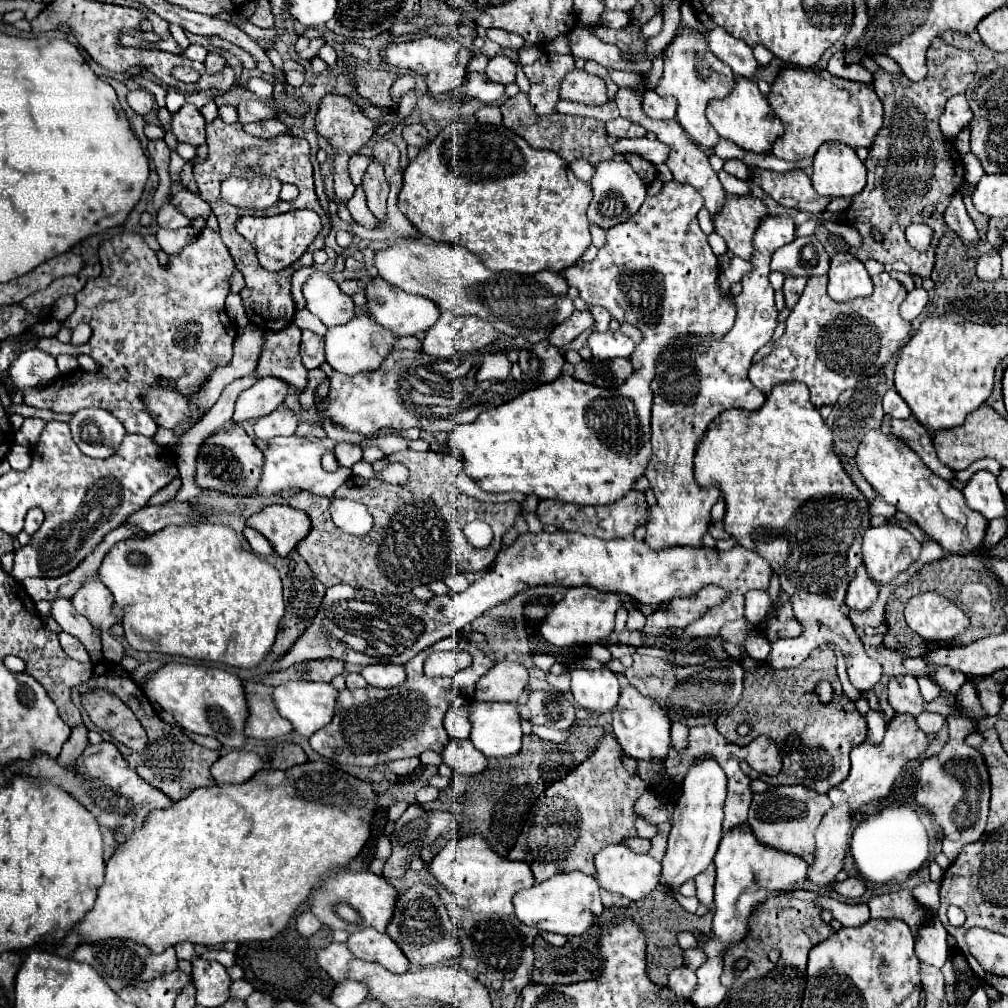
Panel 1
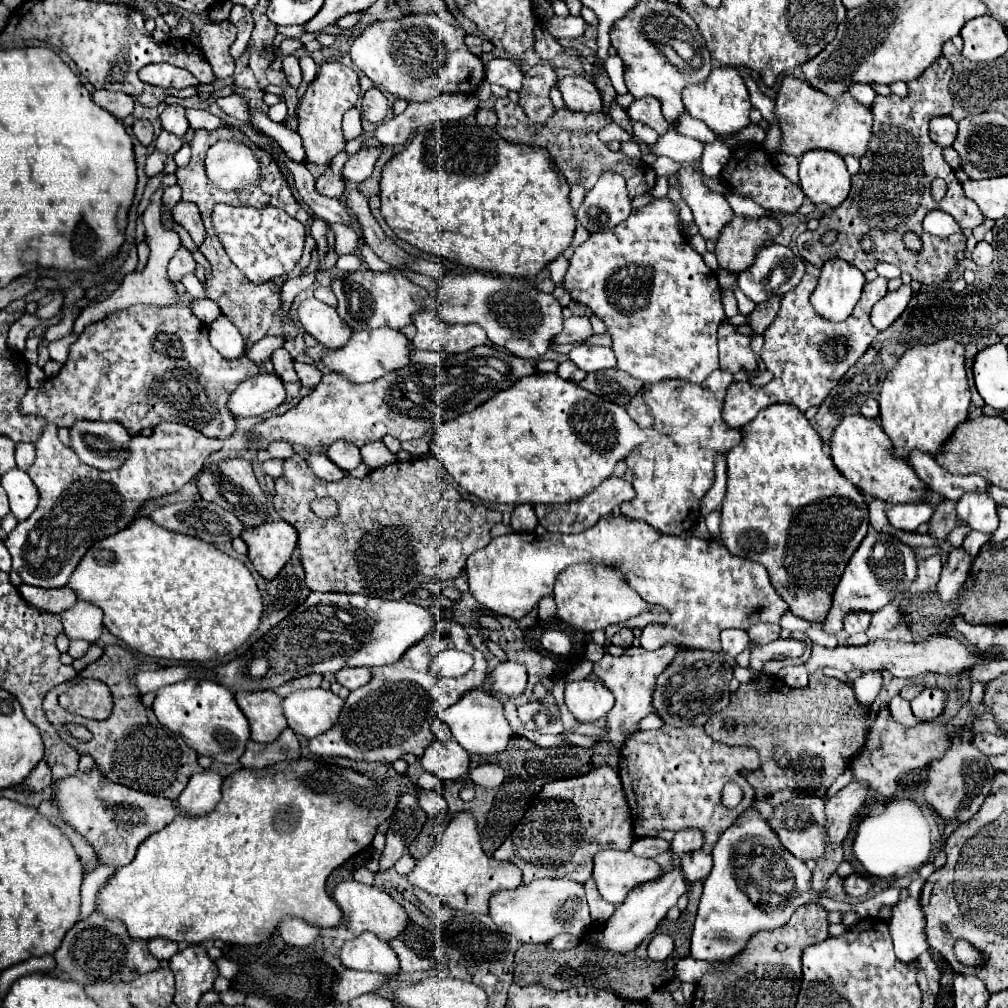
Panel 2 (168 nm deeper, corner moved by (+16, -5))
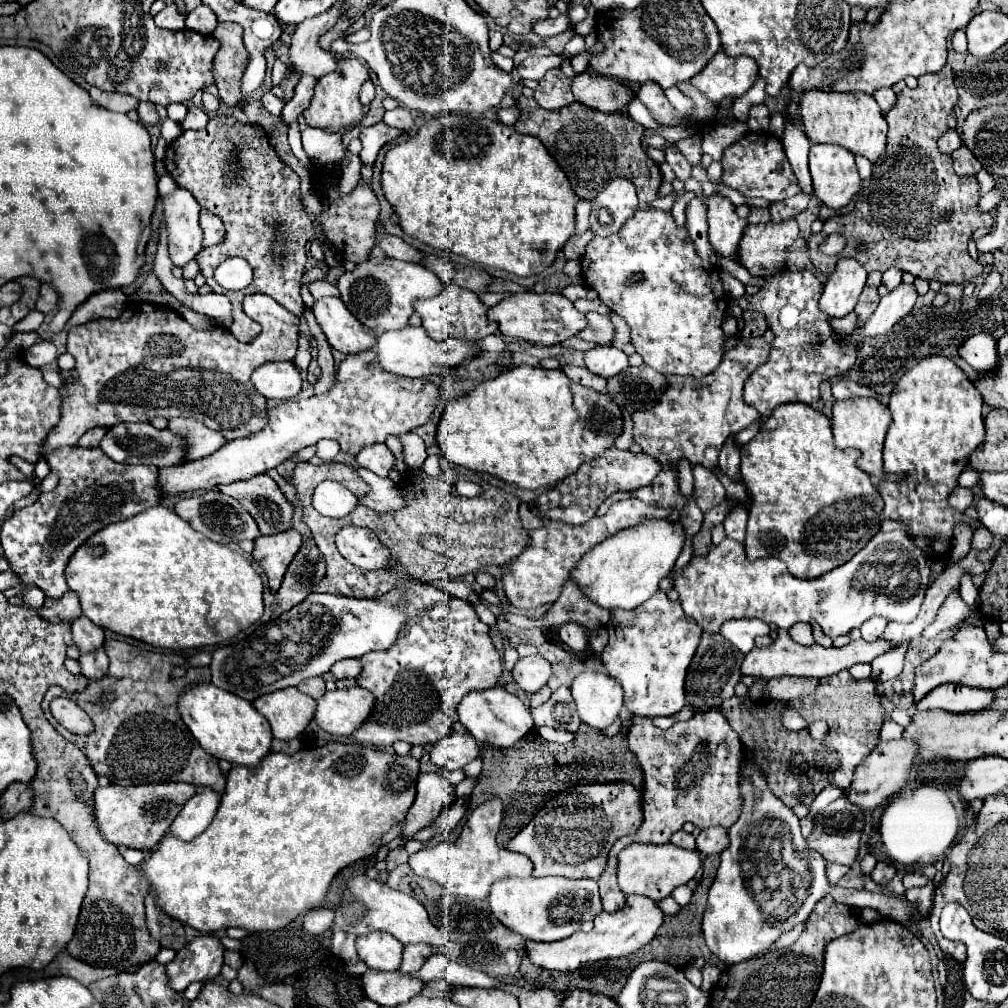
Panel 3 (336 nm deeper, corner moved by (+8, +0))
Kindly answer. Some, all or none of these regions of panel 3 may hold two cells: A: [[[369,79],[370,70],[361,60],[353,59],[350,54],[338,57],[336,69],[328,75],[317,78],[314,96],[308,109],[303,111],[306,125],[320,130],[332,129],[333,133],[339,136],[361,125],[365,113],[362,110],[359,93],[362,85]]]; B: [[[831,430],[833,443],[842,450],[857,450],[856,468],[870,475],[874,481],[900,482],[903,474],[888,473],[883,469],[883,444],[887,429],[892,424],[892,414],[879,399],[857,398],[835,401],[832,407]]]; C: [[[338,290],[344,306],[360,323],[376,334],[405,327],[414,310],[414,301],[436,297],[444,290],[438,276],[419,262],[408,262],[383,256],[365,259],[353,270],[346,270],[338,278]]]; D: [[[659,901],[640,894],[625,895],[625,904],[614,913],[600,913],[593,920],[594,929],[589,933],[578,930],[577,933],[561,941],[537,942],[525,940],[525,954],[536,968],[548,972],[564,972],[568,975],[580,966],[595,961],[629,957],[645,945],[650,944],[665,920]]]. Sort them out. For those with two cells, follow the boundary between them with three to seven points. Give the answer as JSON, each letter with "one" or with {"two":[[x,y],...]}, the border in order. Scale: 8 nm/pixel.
{"A":"one","B":"one","C":"one","D":"one"}

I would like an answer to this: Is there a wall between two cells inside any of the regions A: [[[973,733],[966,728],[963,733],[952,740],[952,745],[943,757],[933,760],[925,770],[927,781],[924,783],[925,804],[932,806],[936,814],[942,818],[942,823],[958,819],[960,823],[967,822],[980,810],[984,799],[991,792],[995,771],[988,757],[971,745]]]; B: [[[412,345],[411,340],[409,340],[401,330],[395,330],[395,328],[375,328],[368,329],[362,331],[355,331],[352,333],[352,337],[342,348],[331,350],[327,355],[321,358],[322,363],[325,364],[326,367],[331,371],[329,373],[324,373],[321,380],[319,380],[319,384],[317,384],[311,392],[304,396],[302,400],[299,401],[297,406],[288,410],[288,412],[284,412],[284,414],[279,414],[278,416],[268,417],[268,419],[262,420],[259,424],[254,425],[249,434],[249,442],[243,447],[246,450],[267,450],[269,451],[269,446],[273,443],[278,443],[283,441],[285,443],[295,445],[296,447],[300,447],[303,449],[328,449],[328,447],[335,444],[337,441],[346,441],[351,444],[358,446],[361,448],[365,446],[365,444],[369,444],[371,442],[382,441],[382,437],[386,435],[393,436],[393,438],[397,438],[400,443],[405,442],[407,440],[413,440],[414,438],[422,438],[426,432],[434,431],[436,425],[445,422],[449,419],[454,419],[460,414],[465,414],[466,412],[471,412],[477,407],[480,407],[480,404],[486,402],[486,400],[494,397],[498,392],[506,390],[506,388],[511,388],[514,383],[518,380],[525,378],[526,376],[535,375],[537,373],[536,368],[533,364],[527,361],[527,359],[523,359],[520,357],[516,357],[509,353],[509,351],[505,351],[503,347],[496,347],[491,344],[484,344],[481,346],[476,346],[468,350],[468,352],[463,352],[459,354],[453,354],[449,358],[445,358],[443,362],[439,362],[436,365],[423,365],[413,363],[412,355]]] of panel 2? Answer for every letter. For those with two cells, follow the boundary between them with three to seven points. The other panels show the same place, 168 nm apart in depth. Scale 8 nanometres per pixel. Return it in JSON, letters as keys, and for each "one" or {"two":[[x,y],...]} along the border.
{"A":"one","B":{"two":[[413,363],[394,369],[371,381],[364,382],[352,382],[342,374],[331,371]]}}

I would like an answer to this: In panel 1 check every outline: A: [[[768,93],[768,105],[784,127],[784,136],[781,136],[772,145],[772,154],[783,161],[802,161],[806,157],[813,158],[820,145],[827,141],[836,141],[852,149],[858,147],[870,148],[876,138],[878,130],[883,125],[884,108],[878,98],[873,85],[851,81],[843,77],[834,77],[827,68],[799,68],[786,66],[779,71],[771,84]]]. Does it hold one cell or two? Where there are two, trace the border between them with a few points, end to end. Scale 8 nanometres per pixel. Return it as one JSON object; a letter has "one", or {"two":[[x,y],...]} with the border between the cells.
{"A":"one"}

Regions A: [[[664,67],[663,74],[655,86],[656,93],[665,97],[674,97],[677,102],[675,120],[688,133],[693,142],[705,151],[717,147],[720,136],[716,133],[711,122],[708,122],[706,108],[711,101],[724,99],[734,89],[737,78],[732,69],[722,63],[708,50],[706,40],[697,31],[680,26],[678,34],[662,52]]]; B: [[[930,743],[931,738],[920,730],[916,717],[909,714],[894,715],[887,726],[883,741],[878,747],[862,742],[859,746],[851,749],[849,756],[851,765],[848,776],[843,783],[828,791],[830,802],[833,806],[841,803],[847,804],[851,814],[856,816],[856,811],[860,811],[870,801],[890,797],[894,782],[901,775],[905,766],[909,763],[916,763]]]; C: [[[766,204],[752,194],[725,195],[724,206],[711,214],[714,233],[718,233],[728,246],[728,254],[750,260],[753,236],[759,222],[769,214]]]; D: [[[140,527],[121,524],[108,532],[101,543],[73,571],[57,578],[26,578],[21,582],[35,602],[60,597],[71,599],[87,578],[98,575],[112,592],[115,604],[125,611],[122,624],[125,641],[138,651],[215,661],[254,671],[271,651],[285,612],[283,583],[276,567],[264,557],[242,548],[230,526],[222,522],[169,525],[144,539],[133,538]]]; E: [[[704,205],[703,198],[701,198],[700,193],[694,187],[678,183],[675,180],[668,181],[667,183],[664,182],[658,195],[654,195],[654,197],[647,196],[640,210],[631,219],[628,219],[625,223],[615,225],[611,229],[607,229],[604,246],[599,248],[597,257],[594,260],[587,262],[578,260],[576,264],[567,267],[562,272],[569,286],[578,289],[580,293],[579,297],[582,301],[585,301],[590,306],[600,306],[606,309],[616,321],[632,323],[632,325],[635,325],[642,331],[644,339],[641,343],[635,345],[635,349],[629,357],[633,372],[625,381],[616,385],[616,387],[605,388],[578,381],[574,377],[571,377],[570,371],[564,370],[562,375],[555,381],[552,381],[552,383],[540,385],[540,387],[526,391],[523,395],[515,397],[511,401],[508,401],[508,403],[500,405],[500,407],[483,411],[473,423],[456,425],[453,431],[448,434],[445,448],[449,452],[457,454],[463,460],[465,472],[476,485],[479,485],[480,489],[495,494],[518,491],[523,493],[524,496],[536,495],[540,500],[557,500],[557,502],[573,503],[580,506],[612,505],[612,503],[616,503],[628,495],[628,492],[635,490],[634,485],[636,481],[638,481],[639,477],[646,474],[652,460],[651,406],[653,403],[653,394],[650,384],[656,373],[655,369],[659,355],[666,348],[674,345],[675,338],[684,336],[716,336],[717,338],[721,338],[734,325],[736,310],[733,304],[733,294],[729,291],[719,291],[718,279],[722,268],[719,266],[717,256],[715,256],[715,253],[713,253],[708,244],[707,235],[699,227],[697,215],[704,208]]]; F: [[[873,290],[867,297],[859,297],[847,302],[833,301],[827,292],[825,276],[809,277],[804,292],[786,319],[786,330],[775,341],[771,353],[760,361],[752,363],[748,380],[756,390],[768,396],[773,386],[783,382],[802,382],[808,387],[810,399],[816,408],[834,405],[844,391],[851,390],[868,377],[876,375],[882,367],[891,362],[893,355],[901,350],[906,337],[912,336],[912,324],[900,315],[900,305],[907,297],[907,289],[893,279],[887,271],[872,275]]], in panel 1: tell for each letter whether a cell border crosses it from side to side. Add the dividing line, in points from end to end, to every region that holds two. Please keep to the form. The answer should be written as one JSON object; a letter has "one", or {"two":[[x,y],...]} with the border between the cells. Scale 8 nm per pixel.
{"A":"one","B":"one","C":"one","D":{"two":[[132,537],[120,540],[101,559],[97,574]]},"E":"one","F":"one"}

